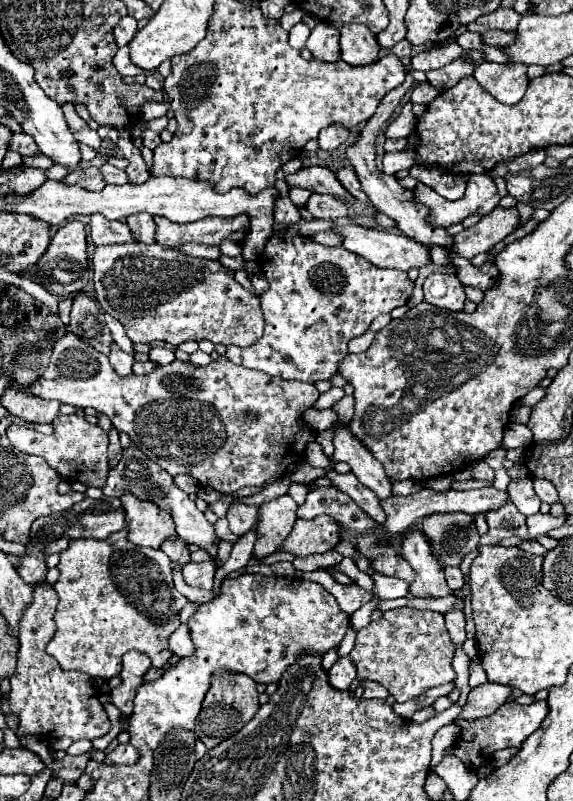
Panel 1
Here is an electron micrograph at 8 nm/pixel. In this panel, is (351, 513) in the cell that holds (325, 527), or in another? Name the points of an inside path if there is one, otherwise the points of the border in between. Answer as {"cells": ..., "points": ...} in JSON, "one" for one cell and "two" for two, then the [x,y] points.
{"cells":"two","points":[[297,519],[312,520],[316,519],[316,517],[321,517],[322,515],[325,515],[331,517],[342,529]]}

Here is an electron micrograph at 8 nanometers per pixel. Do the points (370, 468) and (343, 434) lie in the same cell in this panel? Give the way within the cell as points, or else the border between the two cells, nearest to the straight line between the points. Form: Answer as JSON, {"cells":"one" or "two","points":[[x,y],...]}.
{"cells":"one","points":[[352,454]]}

